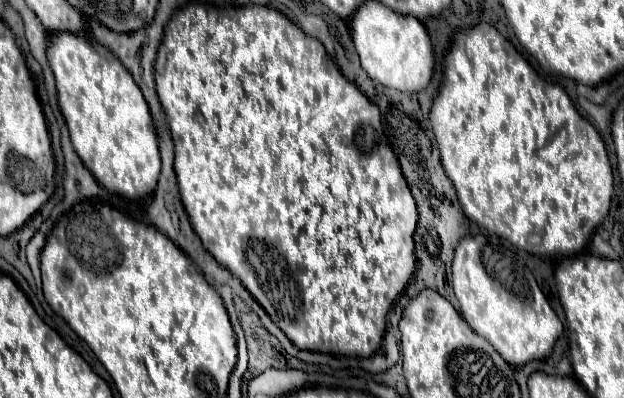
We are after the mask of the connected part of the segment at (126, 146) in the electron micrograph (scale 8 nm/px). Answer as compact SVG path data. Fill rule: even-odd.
M70 33L50 37L48 61L56 79L60 111L82 163L106 191L126 199L148 197L158 183L160 153L148 105L128 69L106 47L92 43L86 35Z

